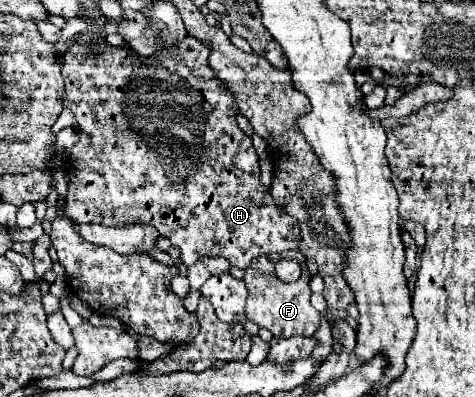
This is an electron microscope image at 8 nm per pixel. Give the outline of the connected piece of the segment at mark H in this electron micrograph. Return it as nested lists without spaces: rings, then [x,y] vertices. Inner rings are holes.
[[[186,35],[180,43],[168,47],[160,47],[154,55],[142,57],[140,53],[136,53],[128,43],[122,47],[112,47],[112,45],[104,45],[100,49],[100,53],[92,53],[86,49],[70,49],[66,55],[58,57],[58,65],[62,69],[62,77],[64,77],[64,99],[62,99],[62,107],[70,109],[74,113],[74,125],[72,129],[78,135],[78,143],[70,149],[70,153],[66,155],[66,175],[68,175],[68,197],[66,197],[66,205],[64,205],[64,213],[68,219],[76,221],[76,223],[100,223],[106,227],[130,227],[136,223],[142,225],[150,225],[154,229],[158,229],[160,237],[170,239],[172,247],[176,247],[180,251],[180,261],[190,267],[192,263],[196,263],[198,259],[204,257],[224,257],[230,261],[230,265],[242,267],[246,269],[250,265],[250,261],[258,255],[264,253],[284,253],[290,249],[298,249],[300,243],[300,227],[296,223],[294,217],[290,217],[288,213],[284,213],[272,199],[270,193],[266,193],[266,189],[260,183],[260,167],[258,167],[258,155],[254,151],[252,139],[248,135],[242,133],[242,129],[236,123],[236,113],[238,113],[238,105],[234,103],[234,97],[230,95],[230,91],[226,91],[226,87],[216,79],[214,69],[208,63],[212,49],[210,43],[200,41],[192,35]]]

